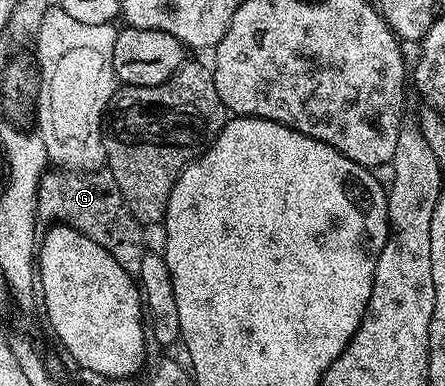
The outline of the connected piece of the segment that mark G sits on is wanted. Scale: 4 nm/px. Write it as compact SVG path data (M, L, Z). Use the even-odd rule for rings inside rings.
M109 169L89 172L78 170L48 170L38 181L37 214L35 221L42 226L66 224L84 234L101 249L108 250L124 271L137 275L146 250L143 227L124 202L123 195Z

